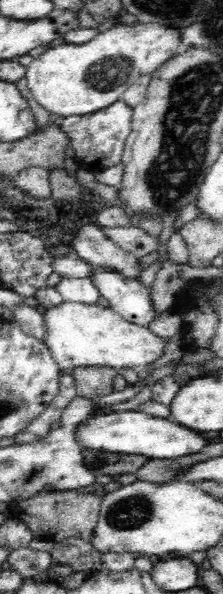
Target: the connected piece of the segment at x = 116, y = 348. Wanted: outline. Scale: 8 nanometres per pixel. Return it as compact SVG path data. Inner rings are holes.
M62 301L58 307L46 309L44 343L63 373L70 367L114 367L140 369L164 355L167 341L152 333L147 326L124 321L111 307Z

